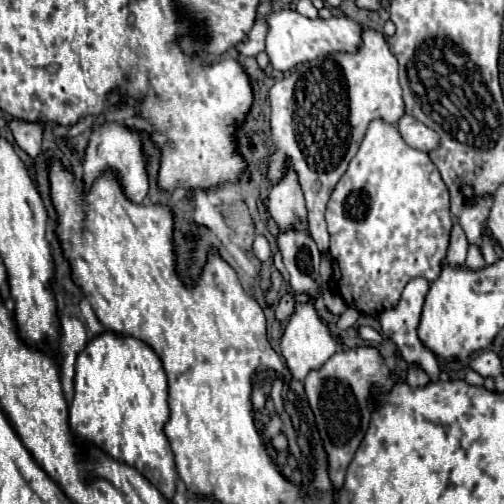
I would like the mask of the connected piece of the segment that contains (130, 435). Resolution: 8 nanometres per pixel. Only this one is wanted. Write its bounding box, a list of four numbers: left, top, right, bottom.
[70,331,176,499]

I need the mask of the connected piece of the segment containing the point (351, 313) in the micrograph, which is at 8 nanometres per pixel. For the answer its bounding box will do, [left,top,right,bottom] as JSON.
[338,307,358,329]

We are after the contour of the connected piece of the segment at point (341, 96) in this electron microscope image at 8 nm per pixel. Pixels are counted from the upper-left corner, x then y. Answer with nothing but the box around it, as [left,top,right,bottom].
[266,25,404,255]

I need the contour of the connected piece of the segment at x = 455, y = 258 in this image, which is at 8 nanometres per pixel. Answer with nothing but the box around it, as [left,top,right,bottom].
[446,221,468,263]

